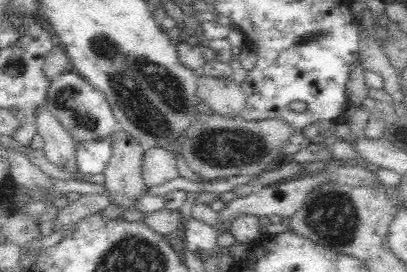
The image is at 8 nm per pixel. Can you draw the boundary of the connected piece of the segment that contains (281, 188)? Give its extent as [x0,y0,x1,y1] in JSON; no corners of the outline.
[217,175,328,221]

